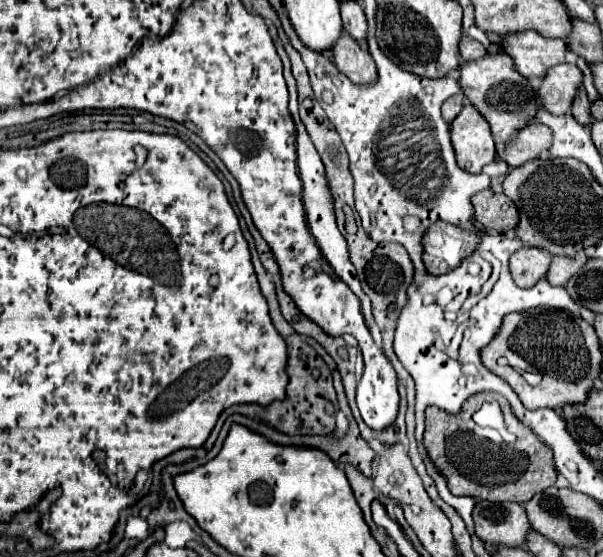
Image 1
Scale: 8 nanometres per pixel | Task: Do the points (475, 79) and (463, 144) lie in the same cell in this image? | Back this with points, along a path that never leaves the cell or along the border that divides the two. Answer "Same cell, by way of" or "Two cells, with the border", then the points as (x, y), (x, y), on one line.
Two cells, with the border (470, 103), (488, 121), (493, 137)

